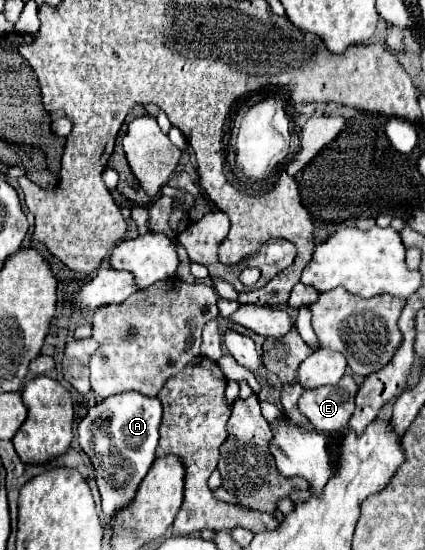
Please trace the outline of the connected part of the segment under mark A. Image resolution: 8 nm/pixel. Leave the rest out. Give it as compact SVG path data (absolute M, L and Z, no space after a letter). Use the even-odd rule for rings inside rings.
M115 393L107 401L95 403L77 423L79 445L87 453L95 469L95 481L103 501L103 513L113 519L133 501L143 477L155 461L159 441L159 423L163 405L159 397L143 397L141 393Z

